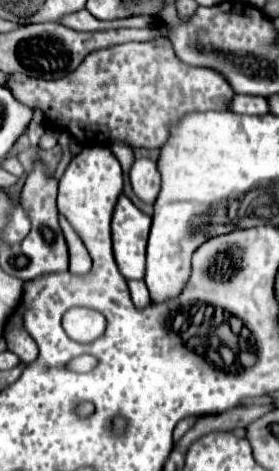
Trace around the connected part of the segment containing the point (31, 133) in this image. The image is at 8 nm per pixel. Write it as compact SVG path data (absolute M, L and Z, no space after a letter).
M36 109L33 112L32 123L28 127L28 137L30 137L30 145L32 147L38 147L38 139L42 135L42 131L44 131L44 127L42 127L42 113L40 113L39 109Z

